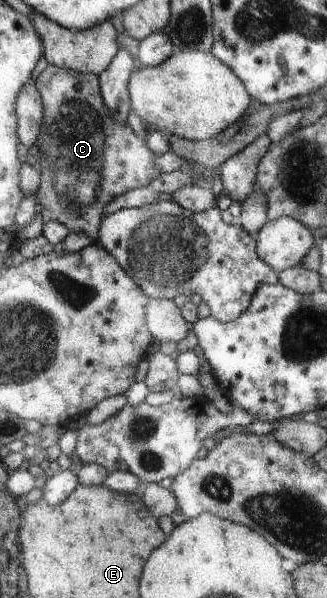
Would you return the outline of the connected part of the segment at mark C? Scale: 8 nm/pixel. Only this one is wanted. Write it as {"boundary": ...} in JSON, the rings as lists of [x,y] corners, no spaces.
{"boundary":[[[49,64],[38,76],[36,86],[43,102],[42,126],[36,140],[42,160],[40,186],[35,194],[37,207],[41,212],[50,210],[52,218],[62,222],[69,232],[84,232],[97,243],[107,204],[128,191],[148,187],[161,173],[155,165],[156,155],[148,150],[146,141],[134,134],[127,122],[110,114],[96,75]]]}

